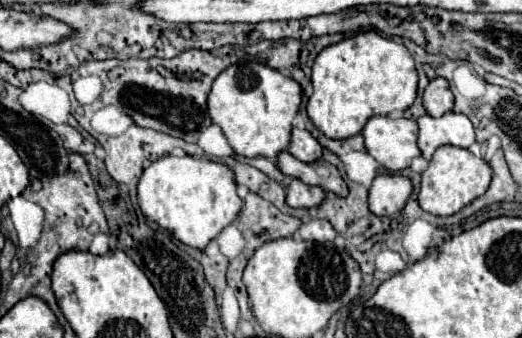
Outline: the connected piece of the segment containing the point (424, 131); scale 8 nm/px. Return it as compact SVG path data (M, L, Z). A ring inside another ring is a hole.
M447 112L441 118L421 116L417 118L417 126L419 126L417 146L425 160L431 160L433 152L439 146L449 144L449 146L469 148L475 142L473 124L465 114Z

